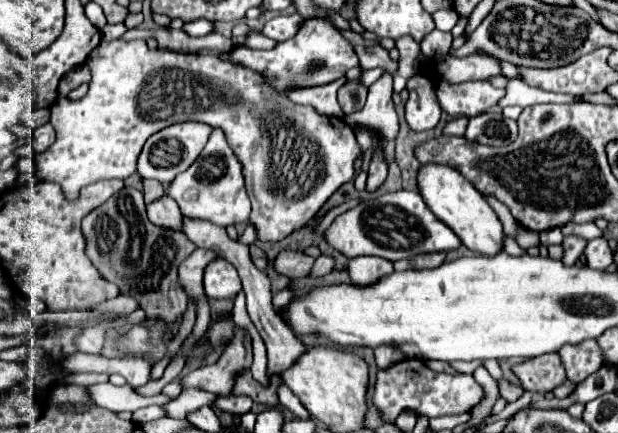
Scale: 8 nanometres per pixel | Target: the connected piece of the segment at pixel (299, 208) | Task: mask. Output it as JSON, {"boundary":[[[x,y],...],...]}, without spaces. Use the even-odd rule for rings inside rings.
{"boundary":[[[103,40],[95,52],[91,52],[87,66],[91,66],[93,76],[89,92],[75,102],[57,98],[51,106],[51,126],[57,132],[57,140],[35,158],[37,180],[57,182],[65,190],[79,190],[107,178],[125,180],[137,170],[137,156],[151,134],[177,122],[203,122],[225,132],[229,146],[243,166],[247,194],[253,204],[249,224],[255,226],[257,240],[279,242],[305,226],[327,198],[355,176],[355,160],[363,152],[355,140],[355,132],[343,118],[323,116],[315,112],[315,108],[291,104],[289,96],[279,96],[275,88],[263,82],[259,72],[227,64],[219,60],[219,56],[213,56],[213,52],[183,54],[161,48],[149,50],[145,40]]]}

